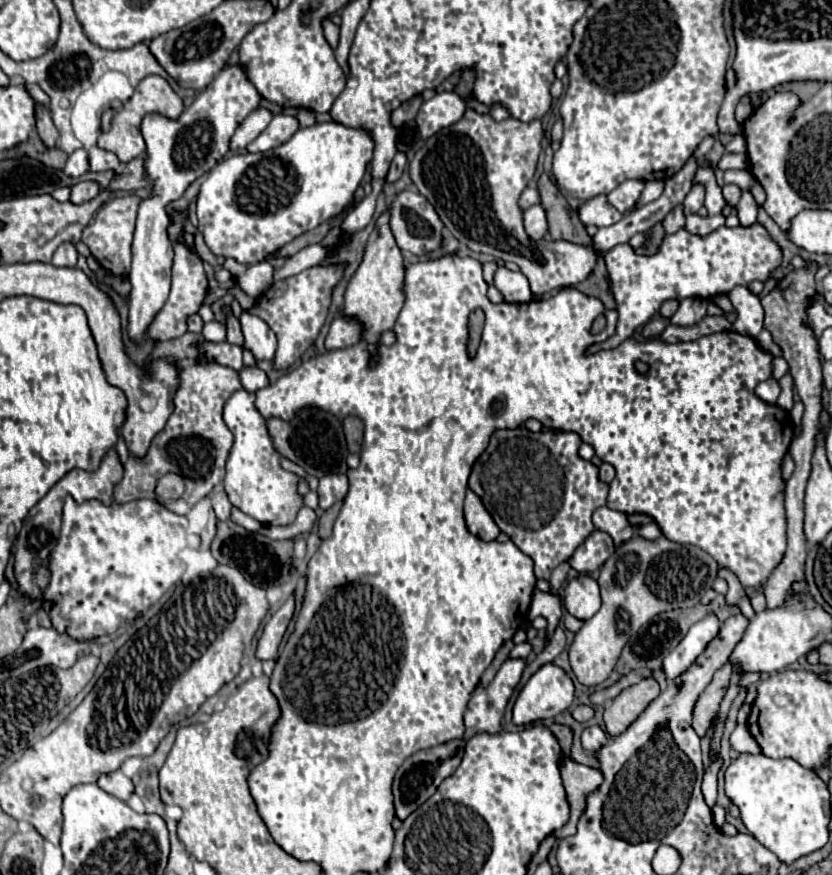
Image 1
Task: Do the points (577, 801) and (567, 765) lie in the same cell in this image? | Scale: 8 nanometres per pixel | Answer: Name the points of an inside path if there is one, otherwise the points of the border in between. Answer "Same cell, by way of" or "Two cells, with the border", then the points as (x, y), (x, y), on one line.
Same cell, by way of (572, 783)

